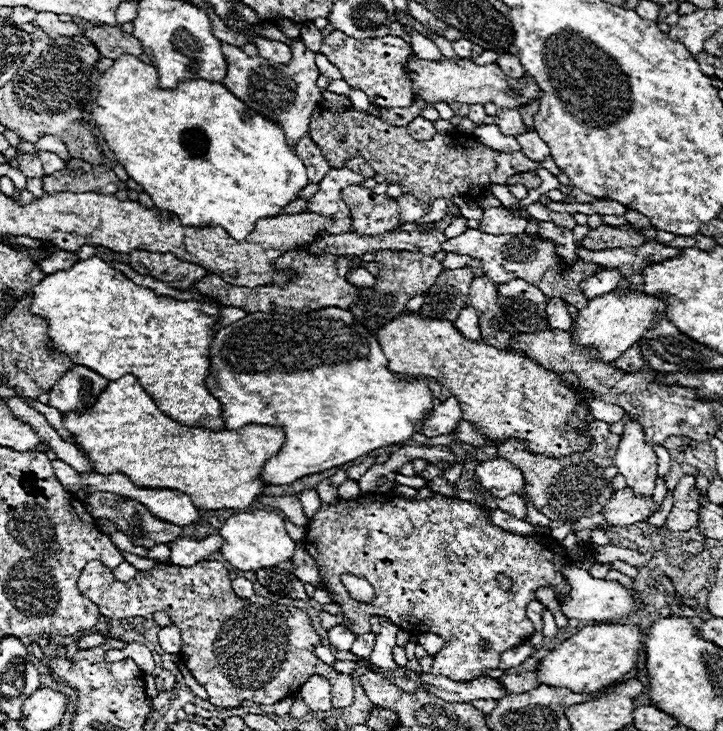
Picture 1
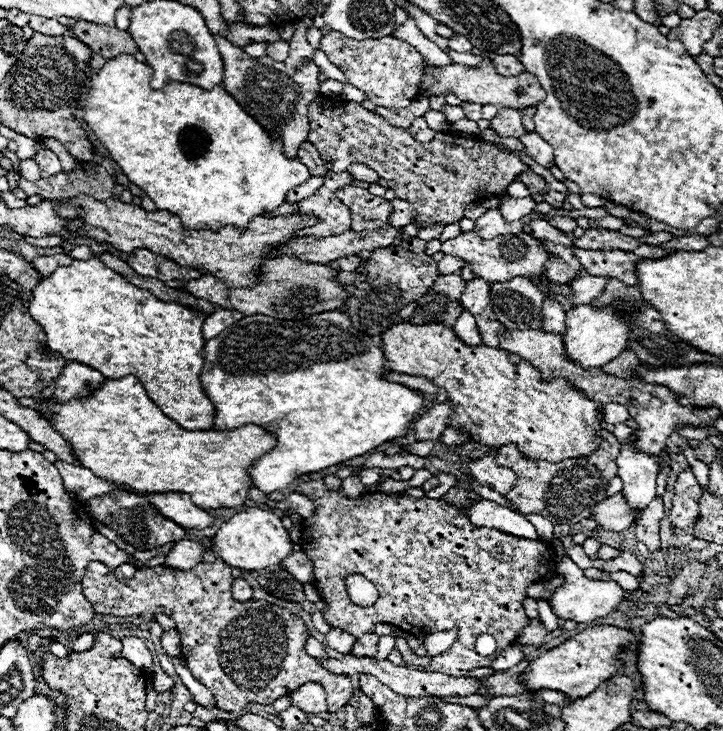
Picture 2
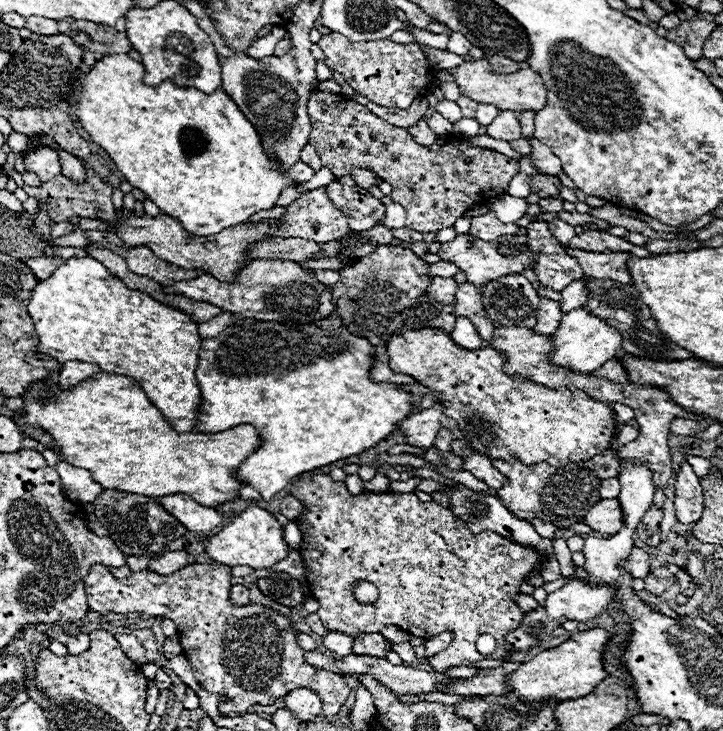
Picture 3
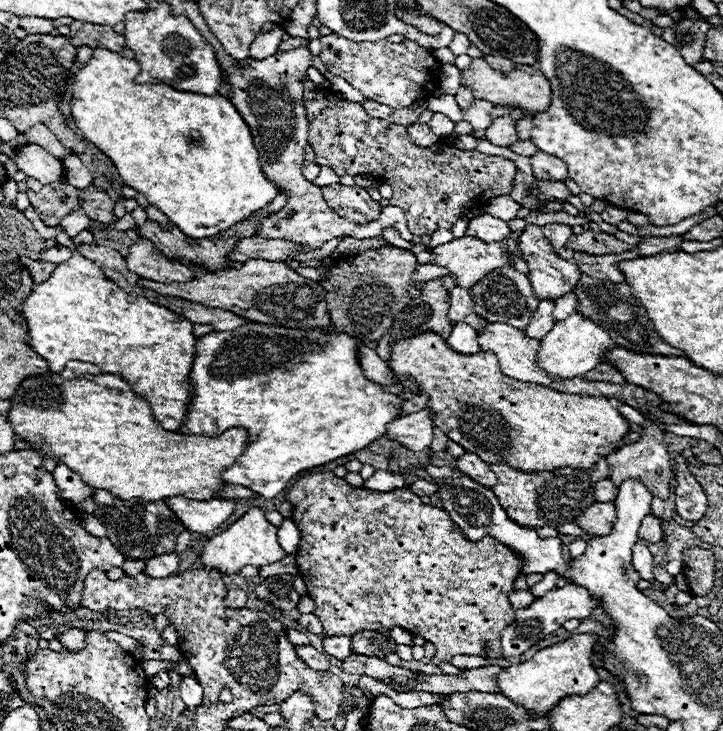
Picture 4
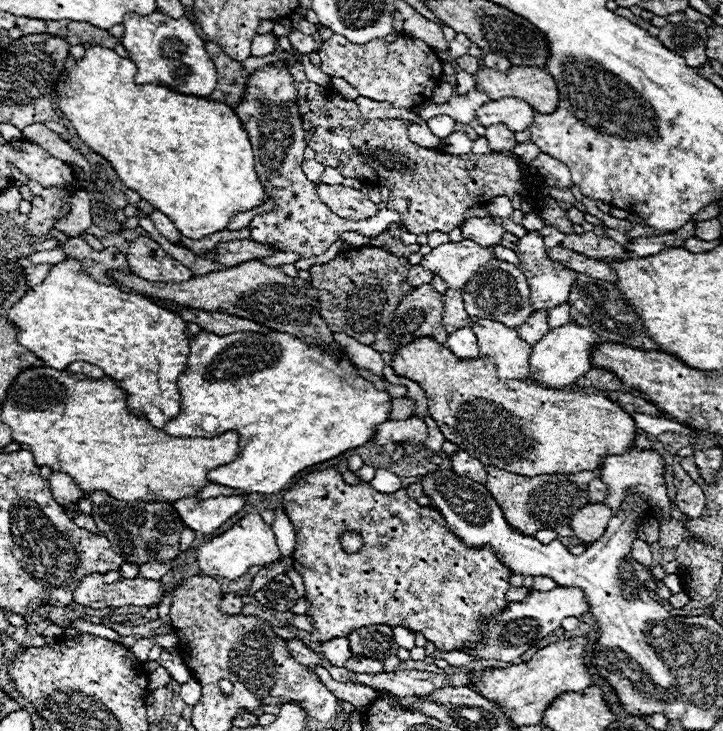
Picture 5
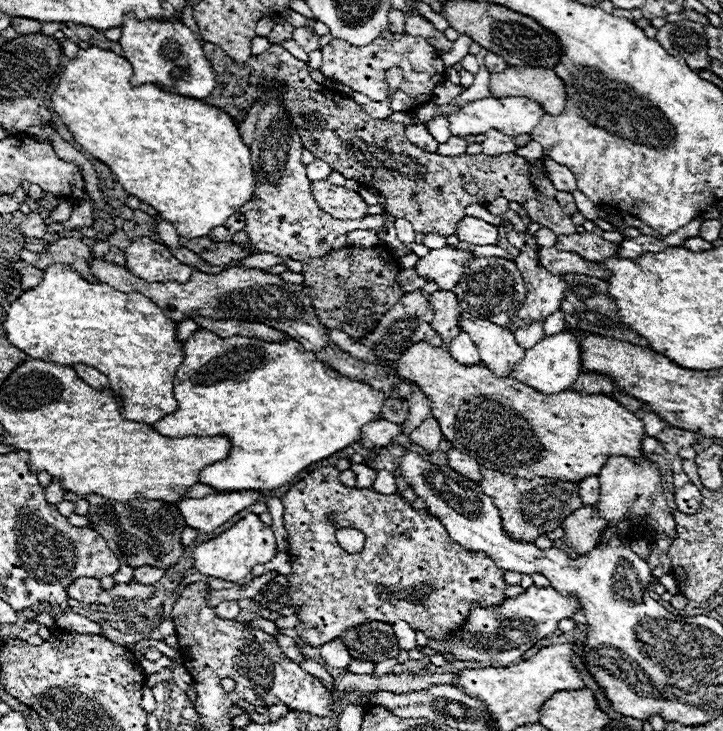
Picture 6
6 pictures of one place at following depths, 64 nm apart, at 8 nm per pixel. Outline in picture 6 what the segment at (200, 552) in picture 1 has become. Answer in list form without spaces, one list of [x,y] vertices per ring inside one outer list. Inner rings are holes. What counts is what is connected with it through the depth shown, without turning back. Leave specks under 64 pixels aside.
[[[152,566],[134,568],[134,580],[136,580],[136,582],[140,582],[140,584],[154,584],[154,582],[158,582],[164,574],[166,574],[166,570],[152,568]]]

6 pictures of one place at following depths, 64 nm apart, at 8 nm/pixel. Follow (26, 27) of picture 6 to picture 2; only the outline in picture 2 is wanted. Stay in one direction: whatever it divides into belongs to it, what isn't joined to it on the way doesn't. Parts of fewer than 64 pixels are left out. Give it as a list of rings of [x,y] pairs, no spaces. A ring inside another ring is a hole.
[[[30,16],[28,26],[30,26],[34,32],[42,32],[42,34],[46,34],[46,36],[60,36],[60,34],[66,34],[66,32],[68,32],[68,28],[64,28],[62,24],[58,24],[56,18]]]

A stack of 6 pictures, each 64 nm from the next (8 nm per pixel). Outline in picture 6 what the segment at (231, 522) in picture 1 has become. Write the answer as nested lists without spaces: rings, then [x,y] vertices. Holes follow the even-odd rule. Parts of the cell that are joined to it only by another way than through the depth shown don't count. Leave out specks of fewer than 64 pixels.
[[[246,514],[246,518],[236,522],[230,530],[194,548],[194,568],[204,576],[238,582],[246,578],[256,564],[270,562],[276,552],[278,548],[276,548],[276,538],[272,534],[272,528],[266,526],[256,514]]]

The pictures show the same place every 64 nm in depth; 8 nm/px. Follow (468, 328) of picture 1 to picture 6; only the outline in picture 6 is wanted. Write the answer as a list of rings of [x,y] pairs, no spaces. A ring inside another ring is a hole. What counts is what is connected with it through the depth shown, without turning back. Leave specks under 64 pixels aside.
[[[460,332],[460,334],[452,340],[448,352],[450,352],[452,358],[454,358],[458,364],[462,364],[462,366],[474,366],[474,364],[480,362],[480,358],[478,358],[478,348],[476,348],[474,342],[470,340],[470,336],[464,334],[464,332]]]

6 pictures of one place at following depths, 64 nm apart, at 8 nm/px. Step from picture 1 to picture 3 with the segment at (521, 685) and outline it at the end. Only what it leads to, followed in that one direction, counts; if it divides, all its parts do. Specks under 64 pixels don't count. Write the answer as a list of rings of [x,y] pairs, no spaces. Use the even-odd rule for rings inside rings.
[[[504,664],[498,668],[488,668],[488,670],[480,670],[476,676],[472,678],[458,678],[448,682],[448,686],[442,690],[446,694],[460,694],[460,696],[486,696],[486,694],[496,694],[496,696],[508,696],[508,686],[504,686],[504,678],[506,674],[510,674],[512,670],[516,670],[516,666],[520,664]]]

